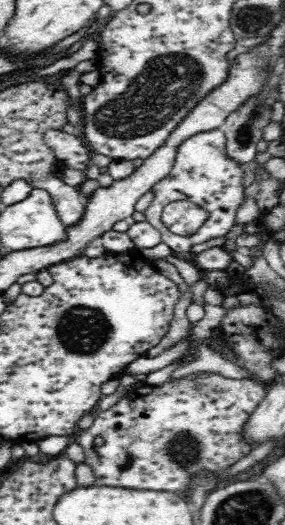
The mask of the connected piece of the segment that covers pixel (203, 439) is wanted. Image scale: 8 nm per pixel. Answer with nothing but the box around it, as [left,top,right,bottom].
[74,373,267,491]

